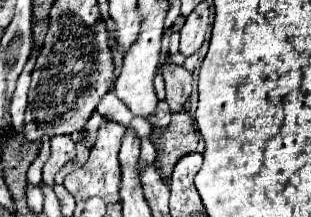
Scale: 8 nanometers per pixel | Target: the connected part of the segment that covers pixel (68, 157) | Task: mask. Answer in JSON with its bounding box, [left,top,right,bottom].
[44,135,76,185]

